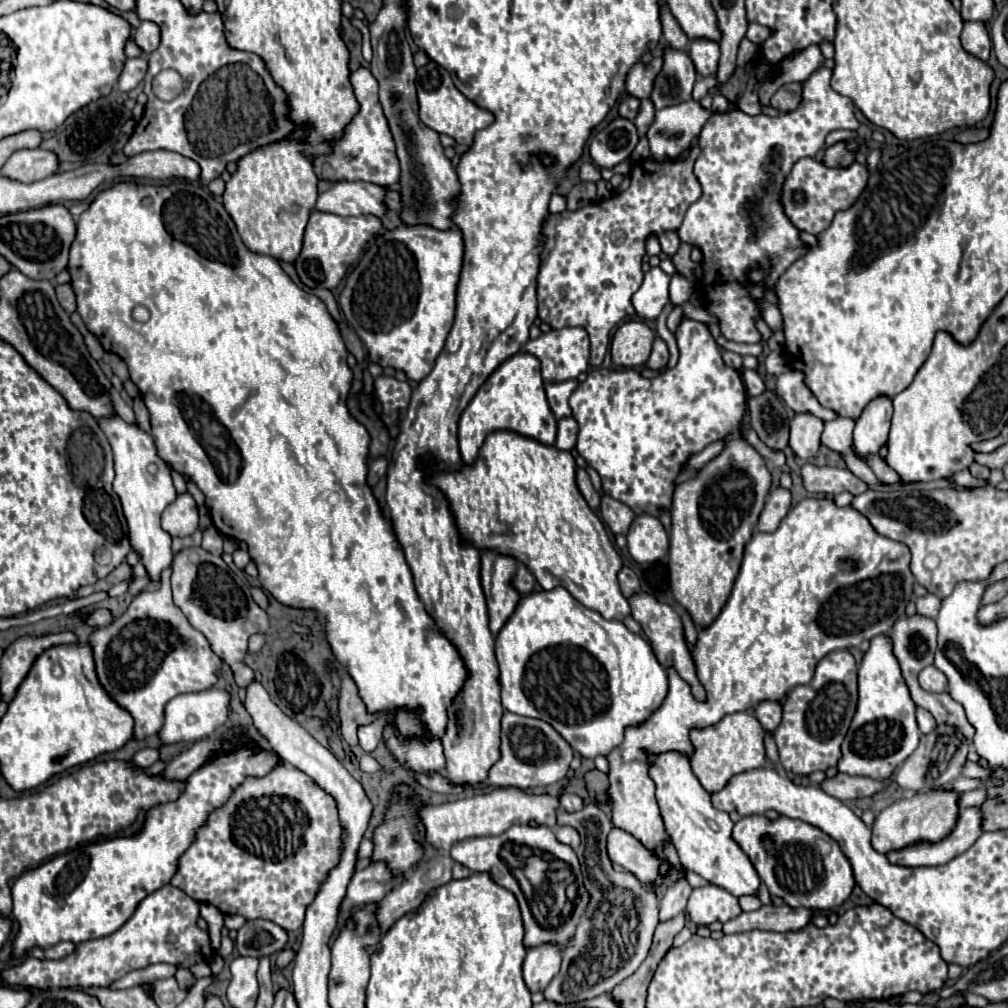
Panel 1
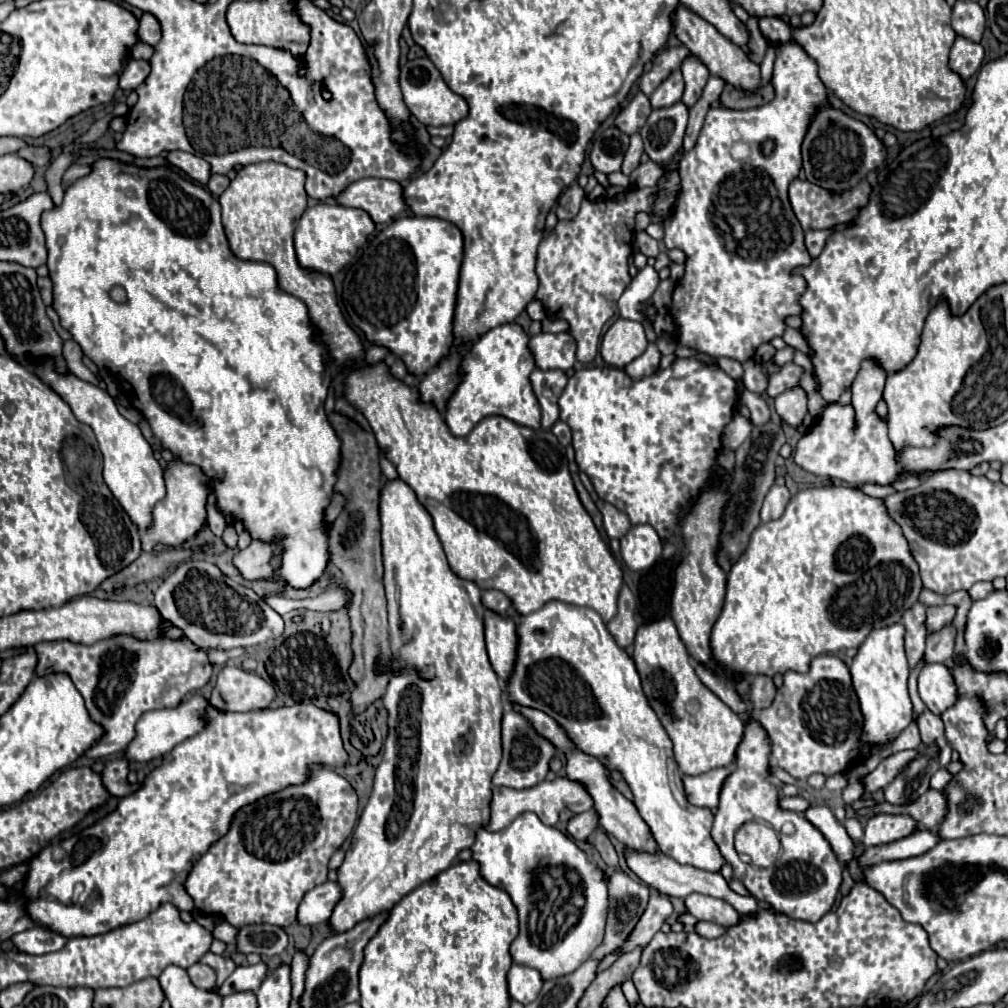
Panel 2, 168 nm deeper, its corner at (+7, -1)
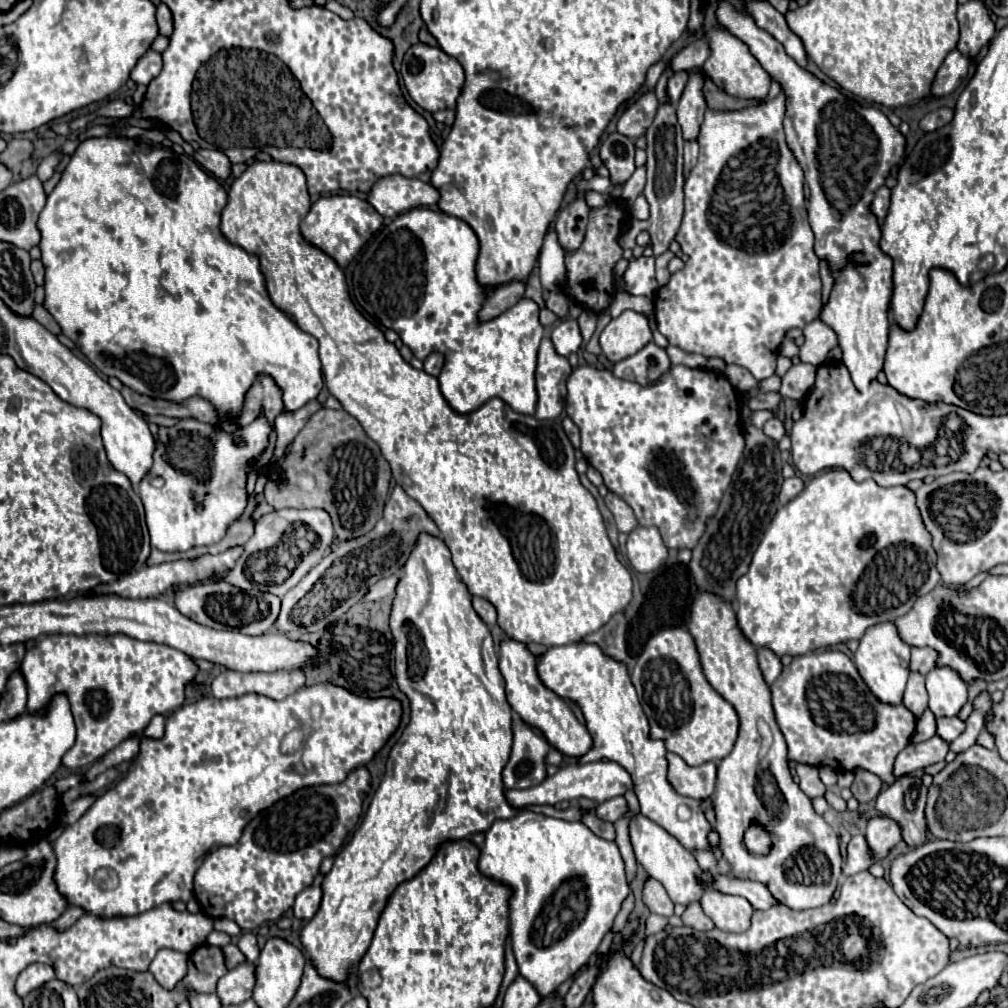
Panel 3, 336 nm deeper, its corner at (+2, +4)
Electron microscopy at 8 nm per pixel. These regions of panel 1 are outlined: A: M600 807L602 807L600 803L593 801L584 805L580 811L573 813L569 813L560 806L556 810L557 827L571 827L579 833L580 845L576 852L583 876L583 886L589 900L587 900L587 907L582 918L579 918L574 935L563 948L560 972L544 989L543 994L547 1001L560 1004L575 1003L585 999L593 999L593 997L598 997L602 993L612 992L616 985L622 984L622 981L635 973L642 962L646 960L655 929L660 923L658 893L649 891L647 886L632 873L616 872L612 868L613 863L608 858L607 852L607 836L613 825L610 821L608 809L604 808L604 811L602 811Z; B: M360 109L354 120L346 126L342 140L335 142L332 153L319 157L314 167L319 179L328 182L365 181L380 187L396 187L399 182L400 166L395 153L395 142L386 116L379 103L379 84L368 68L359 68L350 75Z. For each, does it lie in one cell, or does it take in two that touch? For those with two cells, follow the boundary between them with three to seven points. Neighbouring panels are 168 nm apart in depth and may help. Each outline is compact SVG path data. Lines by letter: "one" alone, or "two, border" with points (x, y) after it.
A: one
B: one

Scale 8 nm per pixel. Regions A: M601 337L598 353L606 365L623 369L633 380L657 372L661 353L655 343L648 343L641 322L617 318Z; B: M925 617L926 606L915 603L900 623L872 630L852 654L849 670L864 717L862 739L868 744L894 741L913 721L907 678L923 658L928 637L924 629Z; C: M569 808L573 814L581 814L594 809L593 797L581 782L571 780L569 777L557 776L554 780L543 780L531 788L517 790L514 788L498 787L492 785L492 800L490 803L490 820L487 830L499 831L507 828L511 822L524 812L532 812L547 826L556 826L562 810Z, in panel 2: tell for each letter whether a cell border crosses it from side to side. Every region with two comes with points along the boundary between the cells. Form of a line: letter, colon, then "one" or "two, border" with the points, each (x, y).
A: two, border (648, 343), (646, 348), (623, 368)
B: two, border (901, 622), (904, 627), (903, 648), (910, 670)
C: one

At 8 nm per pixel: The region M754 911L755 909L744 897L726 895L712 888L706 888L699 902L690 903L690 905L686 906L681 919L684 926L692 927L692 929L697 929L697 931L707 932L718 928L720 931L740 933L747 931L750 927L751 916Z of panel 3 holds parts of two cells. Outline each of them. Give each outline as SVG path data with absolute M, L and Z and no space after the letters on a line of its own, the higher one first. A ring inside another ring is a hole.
M712 888L705 889L699 904L704 914L712 919L715 928L732 933L747 931L755 911L744 897L726 895Z
M699 902L690 903L686 906L686 910L681 916L684 926L692 927L692 929L697 929L697 931L710 931L715 928L710 917L707 917L702 910L702 906Z

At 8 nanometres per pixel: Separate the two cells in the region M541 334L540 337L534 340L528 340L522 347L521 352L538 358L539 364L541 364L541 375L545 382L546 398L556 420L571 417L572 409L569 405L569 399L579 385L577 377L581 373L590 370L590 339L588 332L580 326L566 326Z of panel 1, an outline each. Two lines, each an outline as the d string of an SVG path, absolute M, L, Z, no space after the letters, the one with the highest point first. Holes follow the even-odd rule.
M566 326L541 334L534 340L528 340L521 352L538 358L545 384L571 381L577 379L581 373L589 372L590 339L586 329L580 326Z
M577 379L563 381L562 383L545 384L546 398L556 420L572 416L569 399L578 385L579 381Z

